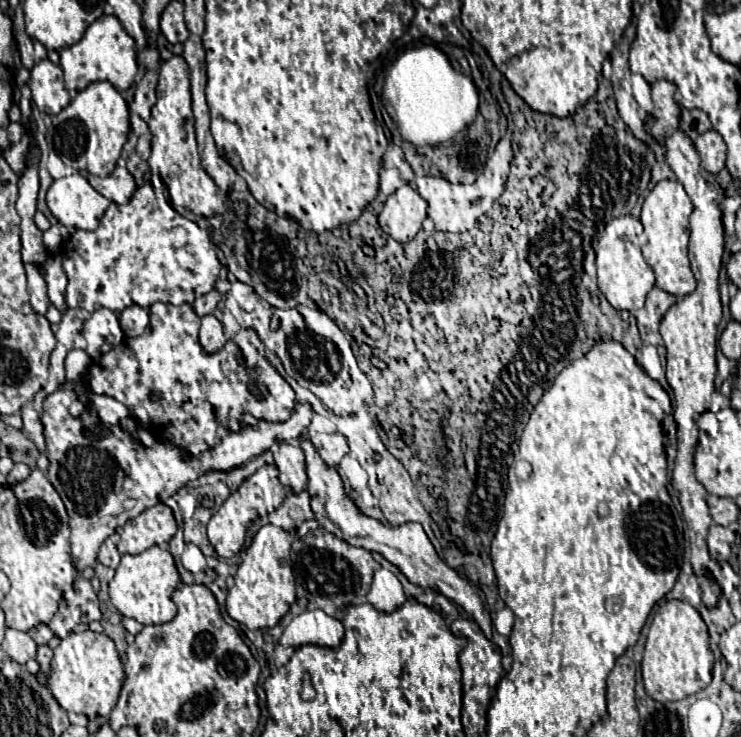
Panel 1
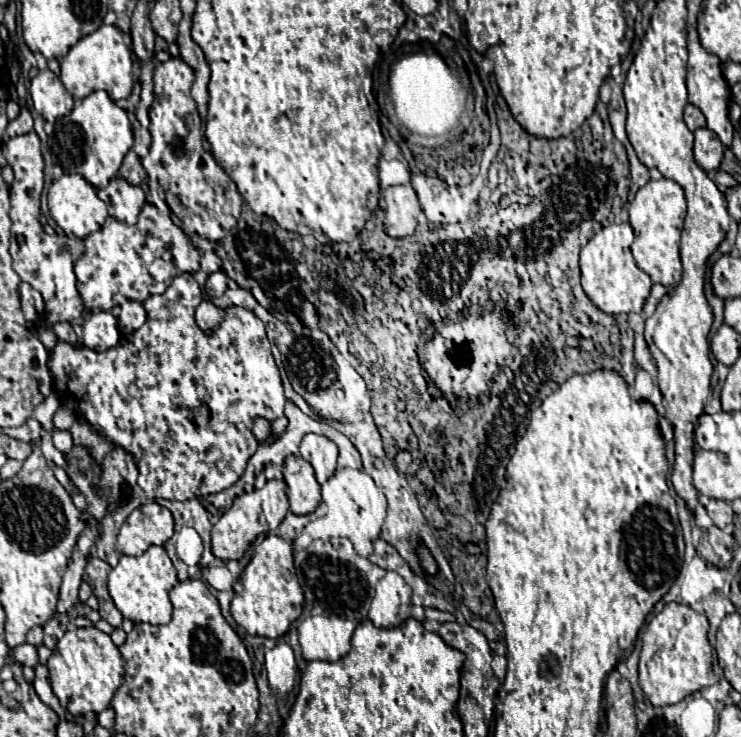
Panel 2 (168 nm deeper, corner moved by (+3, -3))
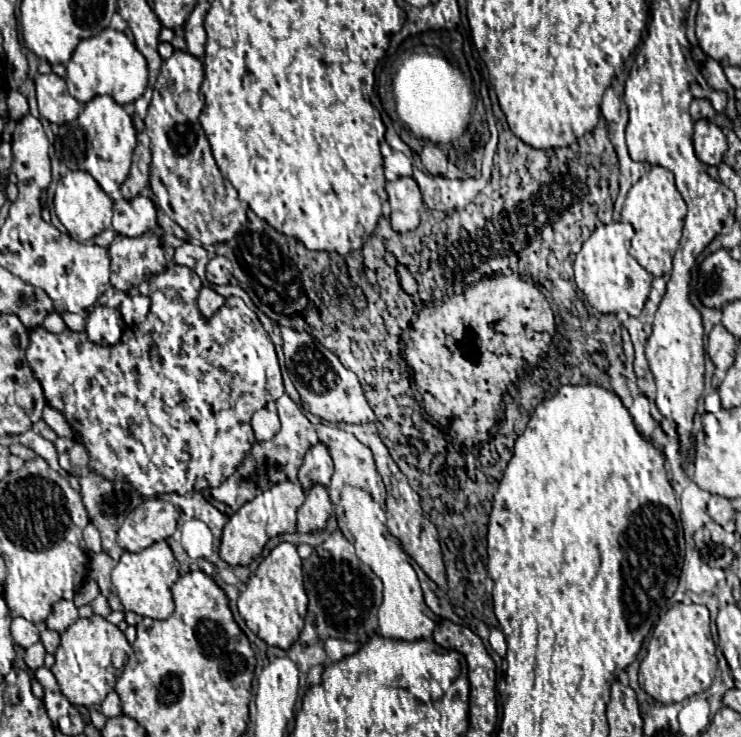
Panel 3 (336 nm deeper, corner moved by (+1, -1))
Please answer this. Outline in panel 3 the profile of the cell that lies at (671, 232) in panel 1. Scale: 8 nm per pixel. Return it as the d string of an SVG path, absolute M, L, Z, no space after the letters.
M652 167L638 183L632 185L622 209L622 221L634 227L630 255L654 277L672 273L672 259L682 237L686 203L674 185L674 175L664 167Z

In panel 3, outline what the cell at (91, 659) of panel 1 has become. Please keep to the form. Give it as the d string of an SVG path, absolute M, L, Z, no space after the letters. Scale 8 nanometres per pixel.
M92 615L90 619L78 619L62 633L62 643L56 651L52 673L60 685L60 691L70 699L72 705L92 707L100 705L106 695L114 691L114 685L124 673L130 655L132 647L126 641L124 633L104 617Z

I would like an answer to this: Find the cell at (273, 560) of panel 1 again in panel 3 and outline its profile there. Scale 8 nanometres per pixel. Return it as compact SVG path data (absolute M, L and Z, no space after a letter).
M282 541L276 545L256 567L246 589L238 597L238 611L250 631L254 631L268 645L288 649L300 635L304 627L308 597L304 591L302 559L296 545Z

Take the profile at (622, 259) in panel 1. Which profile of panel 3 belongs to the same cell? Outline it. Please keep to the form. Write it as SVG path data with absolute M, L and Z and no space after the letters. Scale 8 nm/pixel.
M620 221L620 223L600 225L590 235L590 239L584 241L584 245L574 261L576 285L578 285L578 289L584 291L588 303L600 313L626 311L628 315L638 317L650 295L654 277L644 267L640 267L640 263L628 253L632 235L634 235L634 229L630 223Z

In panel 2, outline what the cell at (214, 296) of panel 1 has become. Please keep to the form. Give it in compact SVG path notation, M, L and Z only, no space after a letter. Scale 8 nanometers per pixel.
M216 271L212 275L208 275L208 281L206 281L206 293L210 297L220 297L228 287L228 277L224 271Z

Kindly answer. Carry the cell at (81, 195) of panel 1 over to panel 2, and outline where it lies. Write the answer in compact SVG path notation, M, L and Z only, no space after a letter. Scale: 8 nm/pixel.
M62 175L60 179L56 179L48 191L48 207L56 225L66 235L74 235L78 239L84 239L90 233L98 231L108 217L106 203L96 195L96 189L82 175Z

